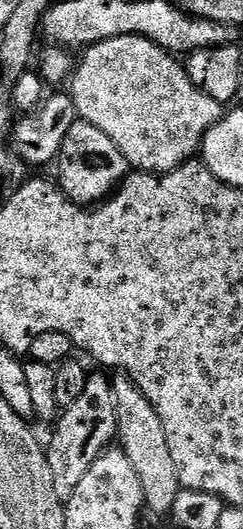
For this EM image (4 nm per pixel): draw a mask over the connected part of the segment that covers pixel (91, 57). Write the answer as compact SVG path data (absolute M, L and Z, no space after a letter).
M121 35L120 37L112 37L108 41L100 41L93 43L92 46L85 48L81 52L82 60L77 60L76 66L73 68L72 74L68 80L68 94L72 101L75 102L75 108L78 110L78 118L81 122L96 125L96 129L100 129L100 133L112 139L112 145L116 145L116 149L120 149L120 153L124 153L127 164L131 168L137 169L142 173L151 175L163 175L169 171L175 171L177 167L182 167L185 163L191 162L199 154L202 139L208 133L208 129L212 129L212 125L216 125L224 114L223 104L217 103L212 97L208 97L208 93L204 93L200 89L196 89L196 85L192 85L192 81L188 77L185 66L170 52L165 51L160 45L156 45L150 39L144 38L142 35Z

